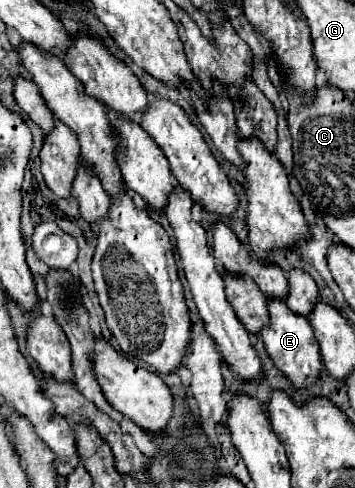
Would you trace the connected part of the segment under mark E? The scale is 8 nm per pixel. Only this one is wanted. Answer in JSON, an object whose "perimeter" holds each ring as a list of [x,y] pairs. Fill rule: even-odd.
{"perimeter":[[[268,298],[268,314],[270,314],[270,324],[266,324],[260,332],[260,338],[266,346],[268,356],[272,358],[272,362],[276,364],[276,368],[286,374],[294,386],[302,386],[304,378],[314,376],[318,378],[322,368],[322,358],[318,354],[318,342],[314,340],[314,332],[312,326],[308,324],[306,318],[302,318],[300,314],[294,314],[280,298]]]}

